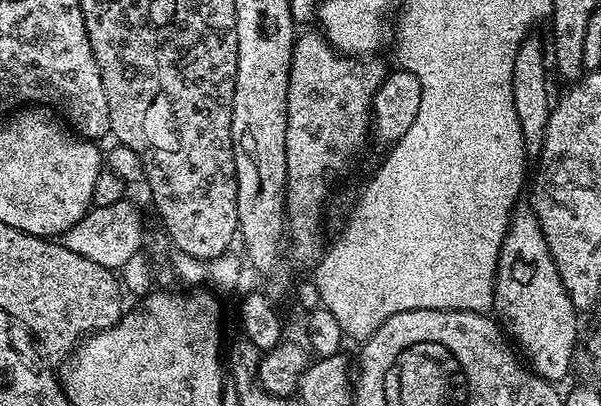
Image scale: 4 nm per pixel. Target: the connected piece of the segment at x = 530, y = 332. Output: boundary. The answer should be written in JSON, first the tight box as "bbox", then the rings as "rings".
{"bbox":[492,204,578,383],"rings":[[[517,204],[512,211],[512,217],[508,220],[508,230],[502,239],[496,264],[496,293],[492,296],[492,304],[499,324],[515,344],[516,341],[520,344],[519,352],[532,372],[537,373],[539,377],[545,377],[547,381],[560,383],[572,365],[572,352],[576,349],[578,311],[570,303],[570,297],[566,295],[566,287],[562,287],[558,267],[554,267],[550,247],[546,247],[542,227],[538,223],[536,212],[533,211],[531,204]]]}

